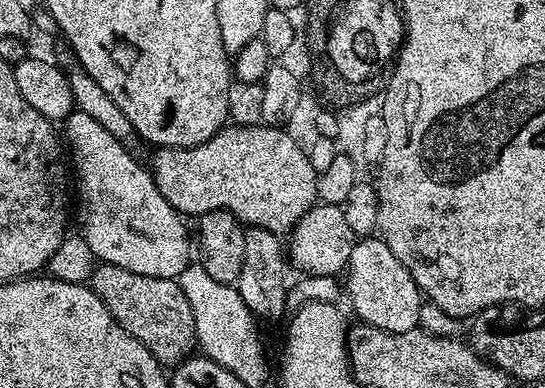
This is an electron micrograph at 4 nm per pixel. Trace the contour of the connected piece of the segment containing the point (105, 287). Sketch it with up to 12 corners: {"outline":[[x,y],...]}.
{"outline":[[99,263],[89,286],[159,364],[196,350],[176,280]]}

